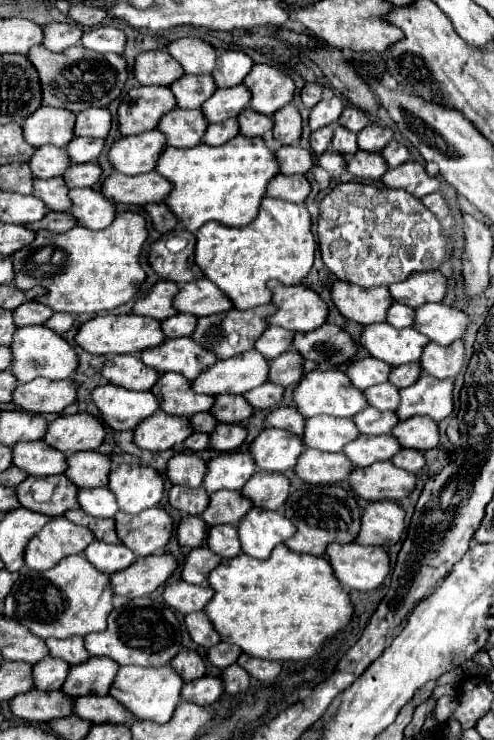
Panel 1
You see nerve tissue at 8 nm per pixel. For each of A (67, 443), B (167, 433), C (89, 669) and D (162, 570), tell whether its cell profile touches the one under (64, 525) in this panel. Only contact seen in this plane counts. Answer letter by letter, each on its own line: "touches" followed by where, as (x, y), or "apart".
A: apart
B: apart
C: apart
D: apart

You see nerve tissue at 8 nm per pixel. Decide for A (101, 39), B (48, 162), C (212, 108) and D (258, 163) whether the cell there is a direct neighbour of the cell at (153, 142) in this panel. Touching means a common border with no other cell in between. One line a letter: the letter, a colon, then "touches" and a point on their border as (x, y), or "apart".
A: apart
B: apart
C: apart
D: touches (159, 157)

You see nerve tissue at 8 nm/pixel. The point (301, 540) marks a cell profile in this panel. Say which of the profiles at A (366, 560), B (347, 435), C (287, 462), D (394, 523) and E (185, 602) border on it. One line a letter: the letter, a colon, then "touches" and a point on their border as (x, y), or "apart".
A: touches (337, 542)
B: apart
C: apart
D: touches (360, 525)
E: apart

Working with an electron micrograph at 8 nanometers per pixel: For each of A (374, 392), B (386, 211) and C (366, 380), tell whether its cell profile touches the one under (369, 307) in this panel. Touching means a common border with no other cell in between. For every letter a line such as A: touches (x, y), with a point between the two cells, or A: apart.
A: apart
B: touches (359, 284)
C: apart

